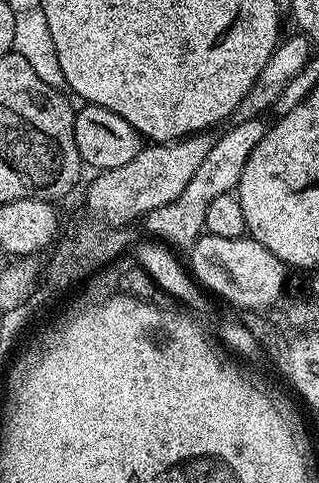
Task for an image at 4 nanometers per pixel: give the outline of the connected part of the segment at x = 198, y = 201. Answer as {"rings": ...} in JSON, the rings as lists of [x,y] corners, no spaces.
{"rings":[[[262,118],[232,122],[226,128],[227,132],[216,138],[213,149],[209,149],[209,154],[205,161],[201,161],[201,166],[197,168],[197,173],[193,173],[193,178],[185,189],[174,201],[169,201],[169,205],[158,206],[144,216],[143,225],[147,232],[153,234],[160,242],[172,249],[190,249],[205,231],[205,212],[209,209],[209,204],[215,198],[222,195],[230,195],[238,188],[241,181],[241,169],[245,169],[245,161],[249,161],[249,153],[257,149],[257,141],[265,137],[268,124]]]}

